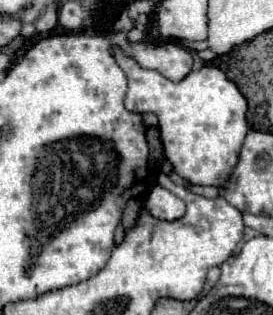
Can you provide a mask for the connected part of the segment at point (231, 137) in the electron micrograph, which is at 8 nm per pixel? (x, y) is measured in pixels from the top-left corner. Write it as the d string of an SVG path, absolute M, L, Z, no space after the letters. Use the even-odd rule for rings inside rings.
M112 47L112 55L128 77L128 93L124 97L124 107L128 111L142 111L142 113L152 111L158 115L164 153L166 153L166 159L172 163L174 171L194 185L222 187L238 163L240 147L248 133L248 123L246 123L248 105L246 105L244 95L238 91L238 87L232 81L228 81L226 75L218 67L202 67L200 71L192 71L190 75L186 75L182 81L172 83L170 79L162 77L158 71L142 69L120 47Z

